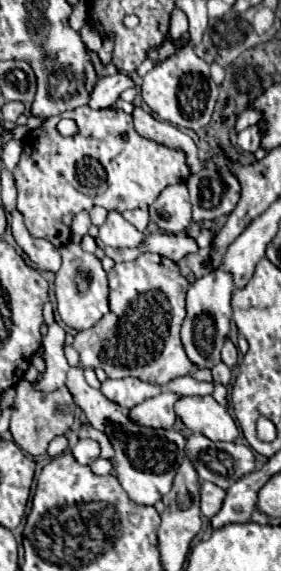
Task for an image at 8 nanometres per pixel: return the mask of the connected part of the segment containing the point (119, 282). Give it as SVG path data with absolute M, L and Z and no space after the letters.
M145 252L131 262L115 264L107 274L109 278L109 312L95 324L95 328L87 328L75 334L73 348L79 352L81 368L103 368L107 378L125 378L133 376L145 380L149 384L167 384L179 376L193 376L195 380L211 382L211 370L201 370L185 354L185 348L179 338L179 330L185 318L185 294L189 288L187 278L179 272L179 266L159 254Z

